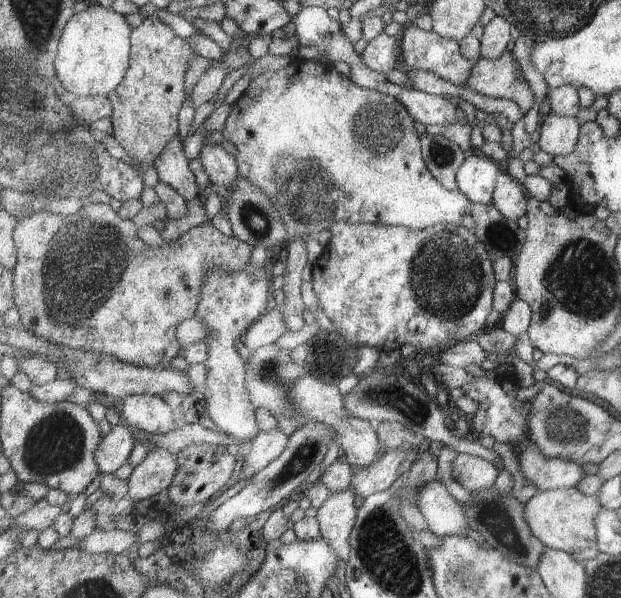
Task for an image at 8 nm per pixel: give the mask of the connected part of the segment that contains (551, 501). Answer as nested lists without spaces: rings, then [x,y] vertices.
[[[580,488],[541,491],[526,504],[526,519],[534,535],[546,546],[570,553],[576,561],[587,563],[599,554],[596,518],[602,511],[597,496],[586,495]]]

